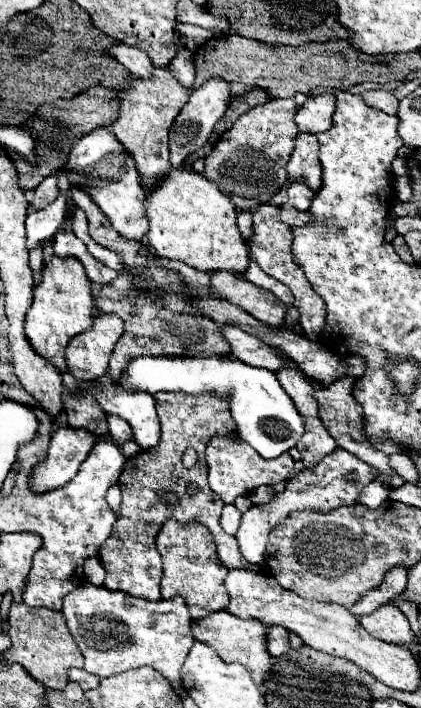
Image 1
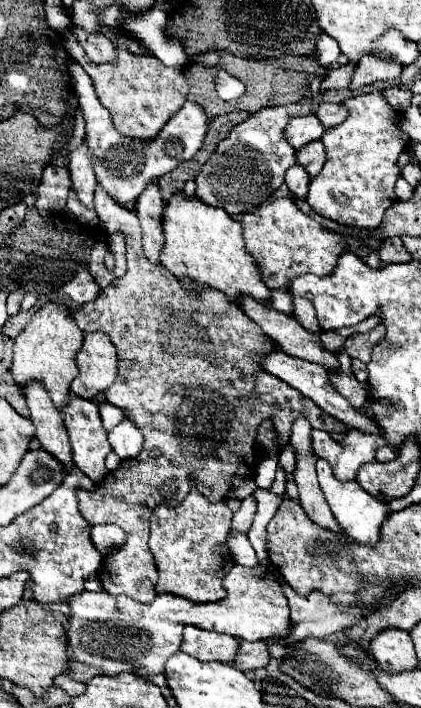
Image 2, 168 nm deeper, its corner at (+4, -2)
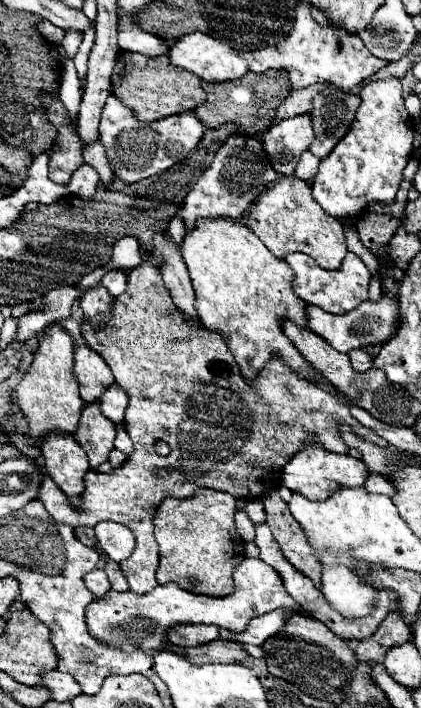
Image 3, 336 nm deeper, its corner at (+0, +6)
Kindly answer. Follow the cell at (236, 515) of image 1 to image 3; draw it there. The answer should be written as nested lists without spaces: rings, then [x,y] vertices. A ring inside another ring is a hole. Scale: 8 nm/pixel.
[[[278,609],[278,613],[264,613],[260,619],[254,617],[242,633],[228,633],[226,639],[232,639],[236,643],[250,643],[250,645],[262,645],[268,637],[284,629],[286,619],[292,617],[290,609]]]

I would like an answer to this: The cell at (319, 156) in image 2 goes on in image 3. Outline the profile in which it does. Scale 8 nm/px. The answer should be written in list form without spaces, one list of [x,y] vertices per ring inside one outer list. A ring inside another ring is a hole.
[[[322,89],[312,99],[312,127],[316,139],[310,145],[310,151],[324,159],[336,147],[336,143],[348,133],[354,115],[360,107],[360,95],[346,93],[342,89]]]

